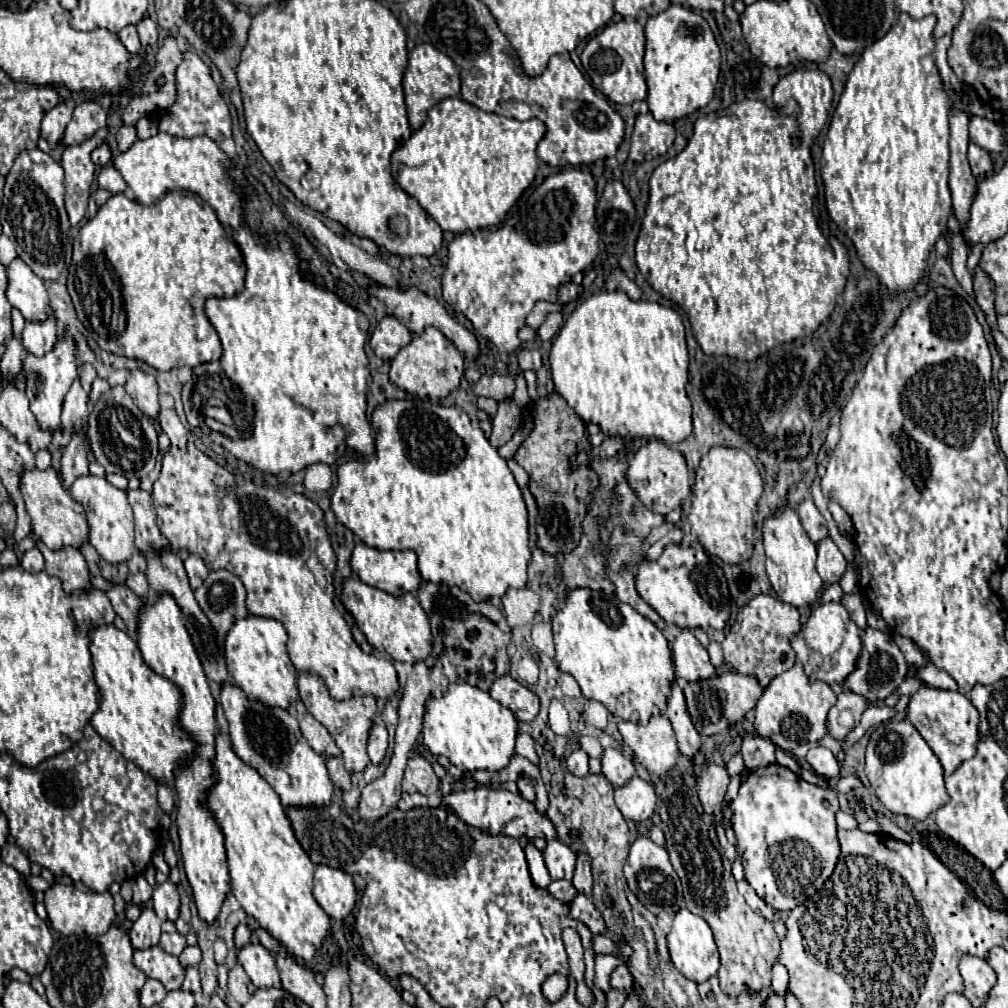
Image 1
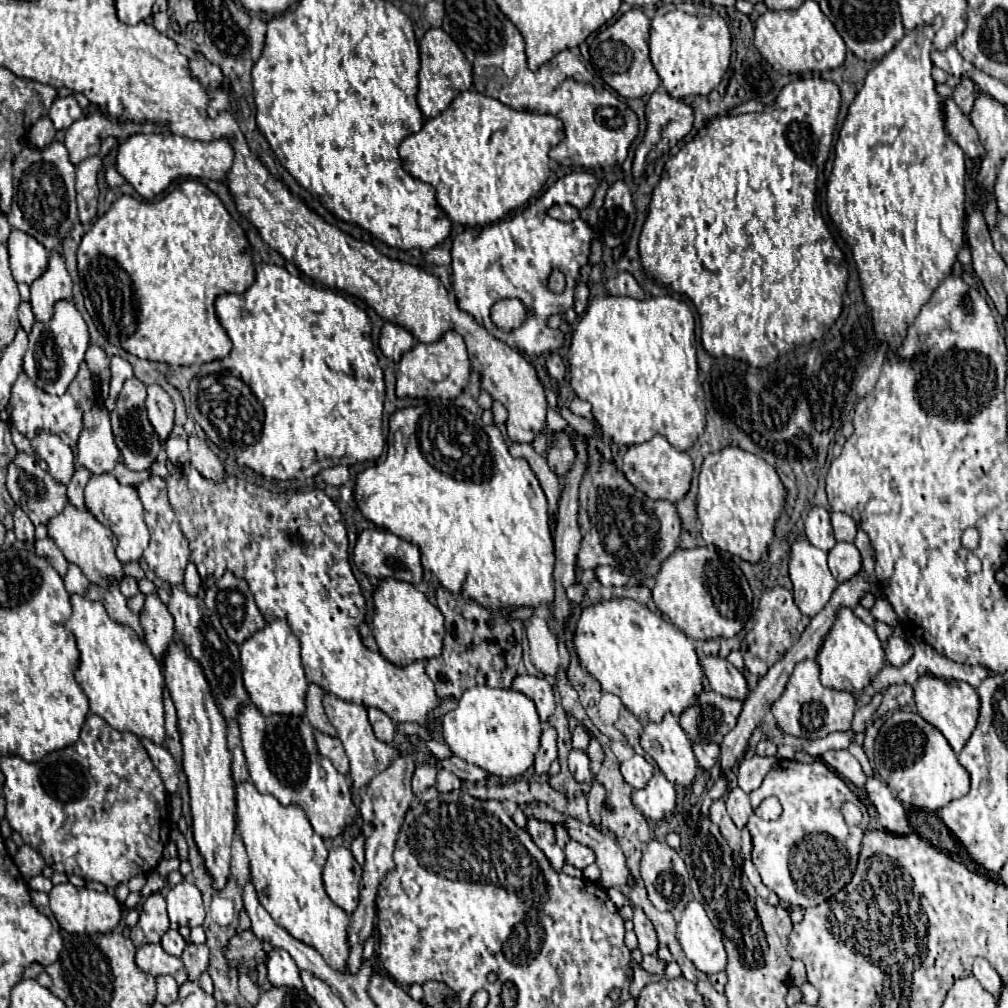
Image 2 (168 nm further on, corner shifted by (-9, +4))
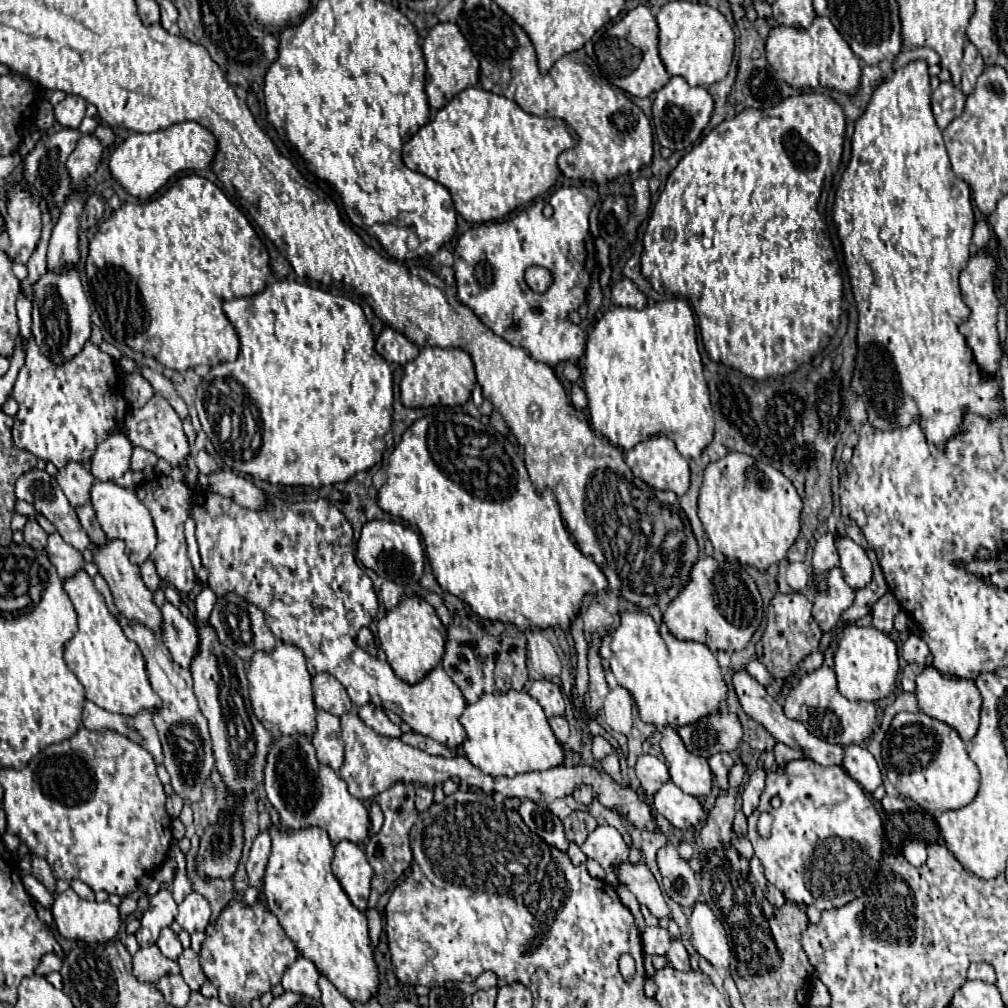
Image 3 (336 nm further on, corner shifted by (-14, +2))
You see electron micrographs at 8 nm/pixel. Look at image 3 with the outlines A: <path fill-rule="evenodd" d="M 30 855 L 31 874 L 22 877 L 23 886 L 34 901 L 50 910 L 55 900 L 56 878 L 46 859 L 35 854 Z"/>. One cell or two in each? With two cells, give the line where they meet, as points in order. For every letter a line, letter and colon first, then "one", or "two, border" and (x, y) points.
A: two, border (30, 875), (50, 892), (54, 893)

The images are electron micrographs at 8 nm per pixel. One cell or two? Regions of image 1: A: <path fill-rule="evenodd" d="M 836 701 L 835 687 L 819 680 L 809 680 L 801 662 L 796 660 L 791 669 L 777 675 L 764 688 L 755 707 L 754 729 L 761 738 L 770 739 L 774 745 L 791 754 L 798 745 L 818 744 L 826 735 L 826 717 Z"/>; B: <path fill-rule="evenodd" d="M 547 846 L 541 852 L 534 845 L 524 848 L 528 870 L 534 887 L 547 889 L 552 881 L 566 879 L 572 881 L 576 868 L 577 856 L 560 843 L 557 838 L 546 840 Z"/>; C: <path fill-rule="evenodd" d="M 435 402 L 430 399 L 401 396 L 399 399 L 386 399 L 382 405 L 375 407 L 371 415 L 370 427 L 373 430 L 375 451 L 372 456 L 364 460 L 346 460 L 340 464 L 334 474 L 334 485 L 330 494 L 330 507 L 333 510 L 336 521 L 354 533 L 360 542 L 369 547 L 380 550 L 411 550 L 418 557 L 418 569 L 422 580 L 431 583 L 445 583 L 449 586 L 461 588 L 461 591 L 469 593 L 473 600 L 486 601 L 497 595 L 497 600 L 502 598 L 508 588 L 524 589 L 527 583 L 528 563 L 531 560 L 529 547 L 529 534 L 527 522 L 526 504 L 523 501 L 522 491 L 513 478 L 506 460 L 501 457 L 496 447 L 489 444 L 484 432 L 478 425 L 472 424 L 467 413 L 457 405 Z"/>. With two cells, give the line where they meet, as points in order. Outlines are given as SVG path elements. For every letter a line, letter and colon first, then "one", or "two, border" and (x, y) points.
A: one
B: two, border (542, 852), (541, 855), (546, 871), (552, 880)
C: one

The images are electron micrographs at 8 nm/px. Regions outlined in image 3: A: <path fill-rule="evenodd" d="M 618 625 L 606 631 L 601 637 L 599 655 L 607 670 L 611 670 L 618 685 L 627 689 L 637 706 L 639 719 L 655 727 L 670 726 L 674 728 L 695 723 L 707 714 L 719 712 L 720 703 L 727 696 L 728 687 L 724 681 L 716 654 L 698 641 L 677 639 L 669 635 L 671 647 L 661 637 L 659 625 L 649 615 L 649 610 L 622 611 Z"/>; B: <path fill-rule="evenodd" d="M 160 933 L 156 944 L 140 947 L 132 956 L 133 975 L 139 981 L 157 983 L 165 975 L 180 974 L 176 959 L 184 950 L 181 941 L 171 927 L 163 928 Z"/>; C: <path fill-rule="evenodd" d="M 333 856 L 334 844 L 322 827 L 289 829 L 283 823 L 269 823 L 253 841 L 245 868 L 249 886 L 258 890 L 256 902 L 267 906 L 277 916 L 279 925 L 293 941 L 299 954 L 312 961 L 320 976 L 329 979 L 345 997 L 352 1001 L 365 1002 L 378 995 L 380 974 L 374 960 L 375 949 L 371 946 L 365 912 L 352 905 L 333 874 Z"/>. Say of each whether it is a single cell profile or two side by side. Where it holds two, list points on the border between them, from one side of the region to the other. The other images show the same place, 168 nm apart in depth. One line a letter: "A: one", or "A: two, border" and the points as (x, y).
A: one
B: two, border (156, 944), (166, 956), (175, 960)
C: two, border (266, 829), (270, 836), (270, 850), (264, 867), (262, 889), (266, 905)

